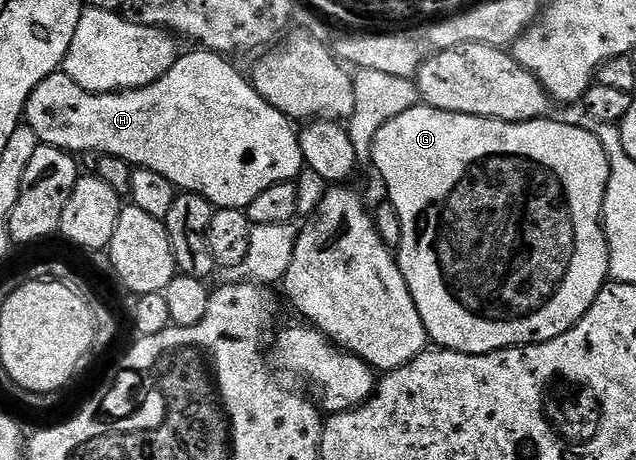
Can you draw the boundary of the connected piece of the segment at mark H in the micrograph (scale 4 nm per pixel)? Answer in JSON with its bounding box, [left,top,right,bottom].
[26,51,305,210]

